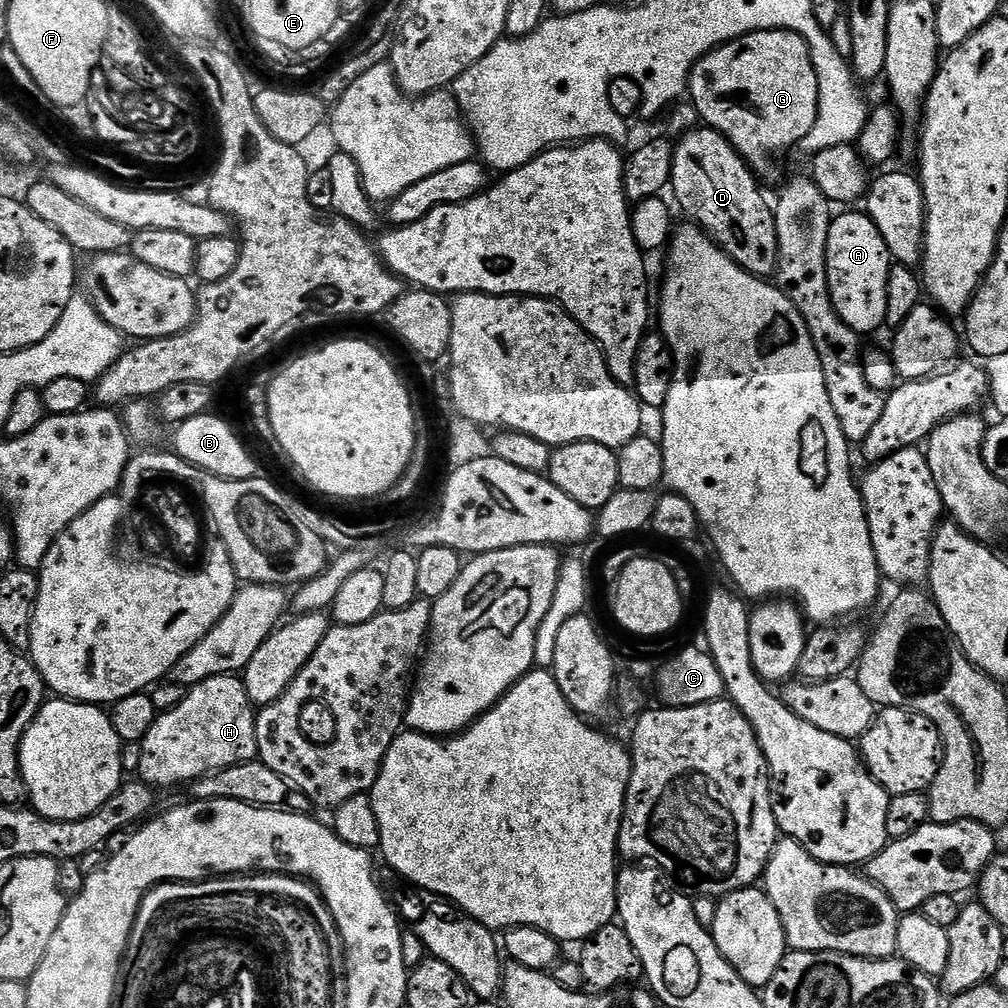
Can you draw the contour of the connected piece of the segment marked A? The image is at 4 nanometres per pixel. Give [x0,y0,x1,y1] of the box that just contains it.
[825,210,894,334]

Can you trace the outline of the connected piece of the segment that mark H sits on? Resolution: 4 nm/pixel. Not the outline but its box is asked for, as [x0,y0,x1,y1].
[138,674,257,790]

